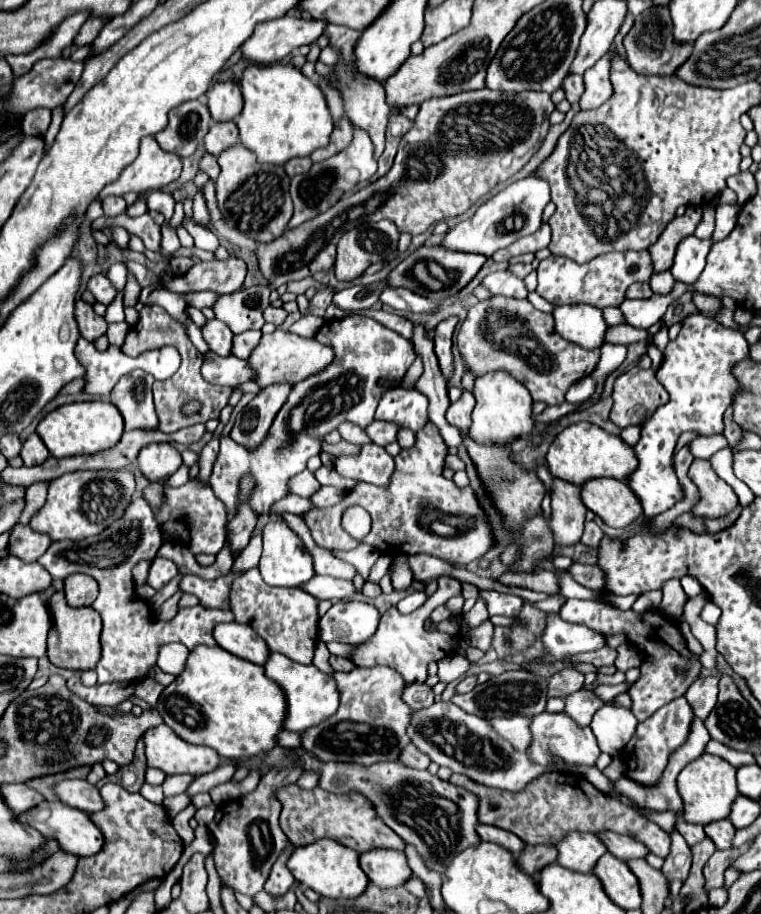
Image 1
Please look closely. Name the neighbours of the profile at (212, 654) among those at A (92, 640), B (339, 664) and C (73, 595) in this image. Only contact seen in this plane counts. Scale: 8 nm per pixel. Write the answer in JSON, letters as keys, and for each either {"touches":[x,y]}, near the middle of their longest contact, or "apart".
{"A":"apart","B":"apart","C":"apart"}

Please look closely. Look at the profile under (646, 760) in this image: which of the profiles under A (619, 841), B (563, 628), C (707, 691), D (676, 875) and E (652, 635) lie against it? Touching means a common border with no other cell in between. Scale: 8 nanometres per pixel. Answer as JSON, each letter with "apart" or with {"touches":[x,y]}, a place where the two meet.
{"A":"apart","B":"apart","C":{"touches":[689,704]},"D":"apart","E":{"touches":[661,707]}}

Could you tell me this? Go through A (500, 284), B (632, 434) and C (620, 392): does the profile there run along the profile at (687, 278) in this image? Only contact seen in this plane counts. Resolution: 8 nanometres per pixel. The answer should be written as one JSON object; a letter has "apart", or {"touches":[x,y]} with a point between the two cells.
{"A":"apart","B":"apart","C":"apart"}

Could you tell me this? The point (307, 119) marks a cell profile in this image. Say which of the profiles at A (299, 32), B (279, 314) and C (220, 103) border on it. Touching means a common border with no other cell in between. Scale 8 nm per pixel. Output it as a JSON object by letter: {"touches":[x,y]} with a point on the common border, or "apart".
{"A":{"touches":[265,63]},"B":"apart","C":{"touches":[243,102]}}

